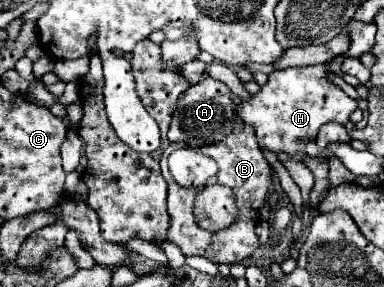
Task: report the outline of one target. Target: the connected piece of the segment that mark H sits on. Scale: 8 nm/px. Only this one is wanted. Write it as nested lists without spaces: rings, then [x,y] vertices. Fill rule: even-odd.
[[[317,64],[317,66],[295,66],[285,70],[275,70],[269,74],[269,80],[261,90],[247,100],[239,102],[237,114],[243,120],[243,124],[251,126],[255,130],[259,146],[279,154],[285,152],[289,158],[303,162],[307,158],[305,148],[309,142],[317,140],[317,134],[323,124],[337,122],[347,124],[351,120],[351,114],[357,110],[357,102],[351,100],[337,84],[333,84],[327,76],[333,74],[329,70],[329,64]]]

